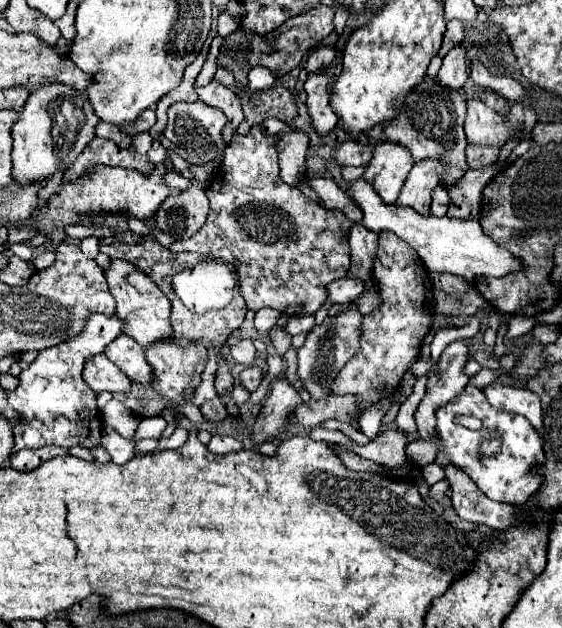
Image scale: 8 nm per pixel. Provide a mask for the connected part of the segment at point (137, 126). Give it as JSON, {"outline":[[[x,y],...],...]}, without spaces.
{"outline":[[[146,109],[140,113],[140,117],[128,125],[120,125],[120,131],[122,133],[128,133],[128,135],[136,135],[136,133],[142,133],[142,131],[148,131],[152,125],[156,123],[156,115],[152,109]]]}

